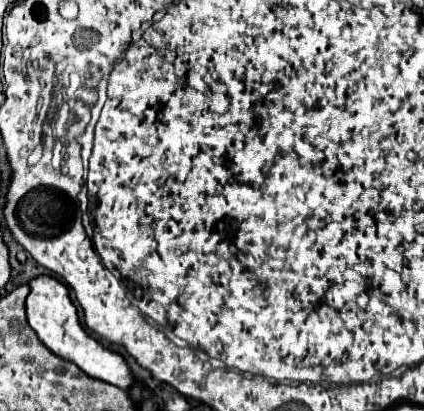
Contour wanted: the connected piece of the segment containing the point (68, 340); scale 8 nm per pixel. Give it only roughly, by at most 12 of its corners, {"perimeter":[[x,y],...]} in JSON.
{"perimeter":[[29,281],[27,321],[39,341],[89,377],[127,389],[125,359],[85,333],[69,289]]}

